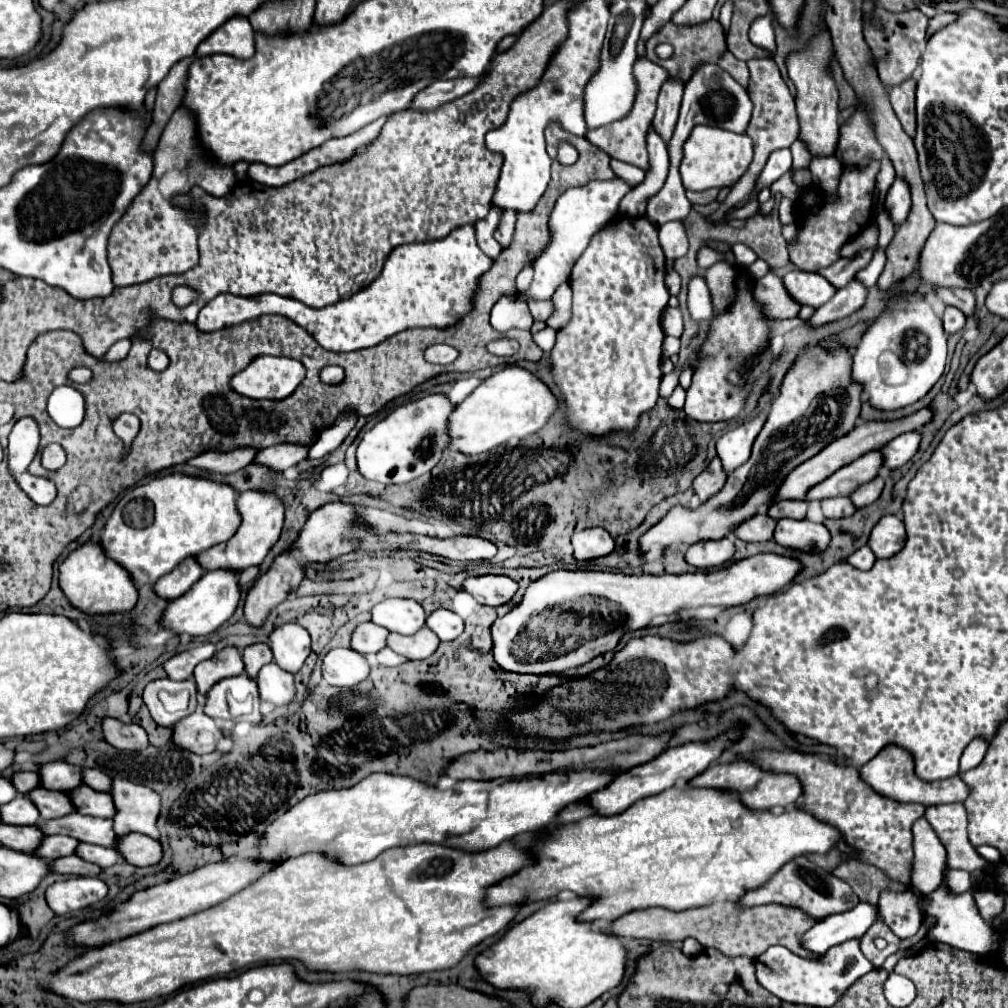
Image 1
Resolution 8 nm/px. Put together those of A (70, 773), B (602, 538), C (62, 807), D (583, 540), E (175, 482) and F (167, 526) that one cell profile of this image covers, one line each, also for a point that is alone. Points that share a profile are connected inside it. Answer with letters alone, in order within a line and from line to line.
A
B D
C
E F

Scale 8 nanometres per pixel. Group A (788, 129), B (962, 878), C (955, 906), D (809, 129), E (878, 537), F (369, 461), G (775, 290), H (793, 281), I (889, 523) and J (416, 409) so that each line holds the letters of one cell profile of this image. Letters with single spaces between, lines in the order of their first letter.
A
B
C
D
E I
F J
G
H

